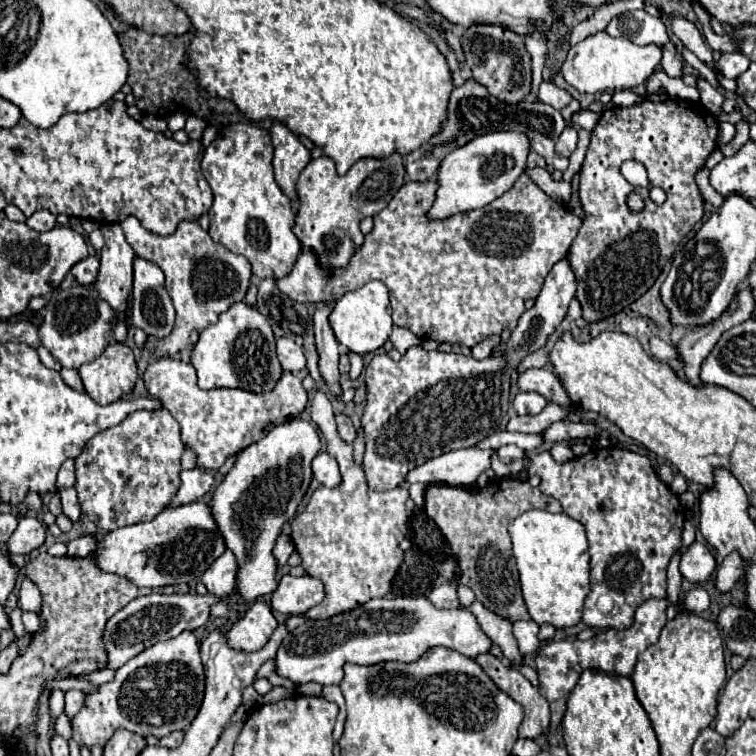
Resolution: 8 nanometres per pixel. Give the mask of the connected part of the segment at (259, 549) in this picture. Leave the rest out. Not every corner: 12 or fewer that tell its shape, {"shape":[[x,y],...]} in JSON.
{"shape":[[293,418],[237,454],[209,502],[235,594],[277,586],[273,546],[321,450]]}

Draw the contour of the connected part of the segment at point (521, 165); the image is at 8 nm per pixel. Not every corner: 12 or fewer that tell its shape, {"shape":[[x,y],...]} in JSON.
{"shape":[[489,132],[441,162],[429,218],[477,210],[525,172],[529,138]]}

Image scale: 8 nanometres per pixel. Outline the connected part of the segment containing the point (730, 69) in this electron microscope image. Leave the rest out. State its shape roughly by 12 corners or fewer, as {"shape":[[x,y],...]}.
{"shape":[[739,52],[721,54],[713,70],[739,78],[751,62]]}

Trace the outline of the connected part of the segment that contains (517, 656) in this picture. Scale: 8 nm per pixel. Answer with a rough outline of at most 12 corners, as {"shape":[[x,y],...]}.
{"shape":[[481,602],[467,608],[481,630],[501,646],[503,654],[521,664],[513,624],[493,616]]}

